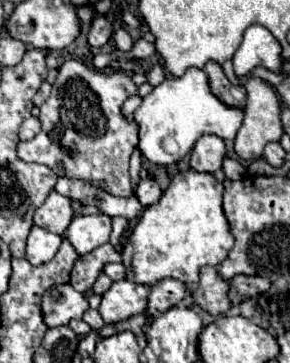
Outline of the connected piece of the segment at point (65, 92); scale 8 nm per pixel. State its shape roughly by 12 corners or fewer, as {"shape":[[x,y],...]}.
{"shape":[[65,61],[17,155],[131,197],[125,71]]}

